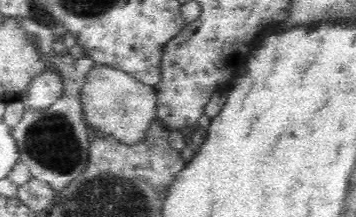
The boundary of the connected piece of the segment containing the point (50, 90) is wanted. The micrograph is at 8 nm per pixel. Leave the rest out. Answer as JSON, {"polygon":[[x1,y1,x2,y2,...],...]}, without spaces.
{"polygon":[[46,68,17,99,24,110,41,111,52,106,63,95,63,79,55,69]]}

